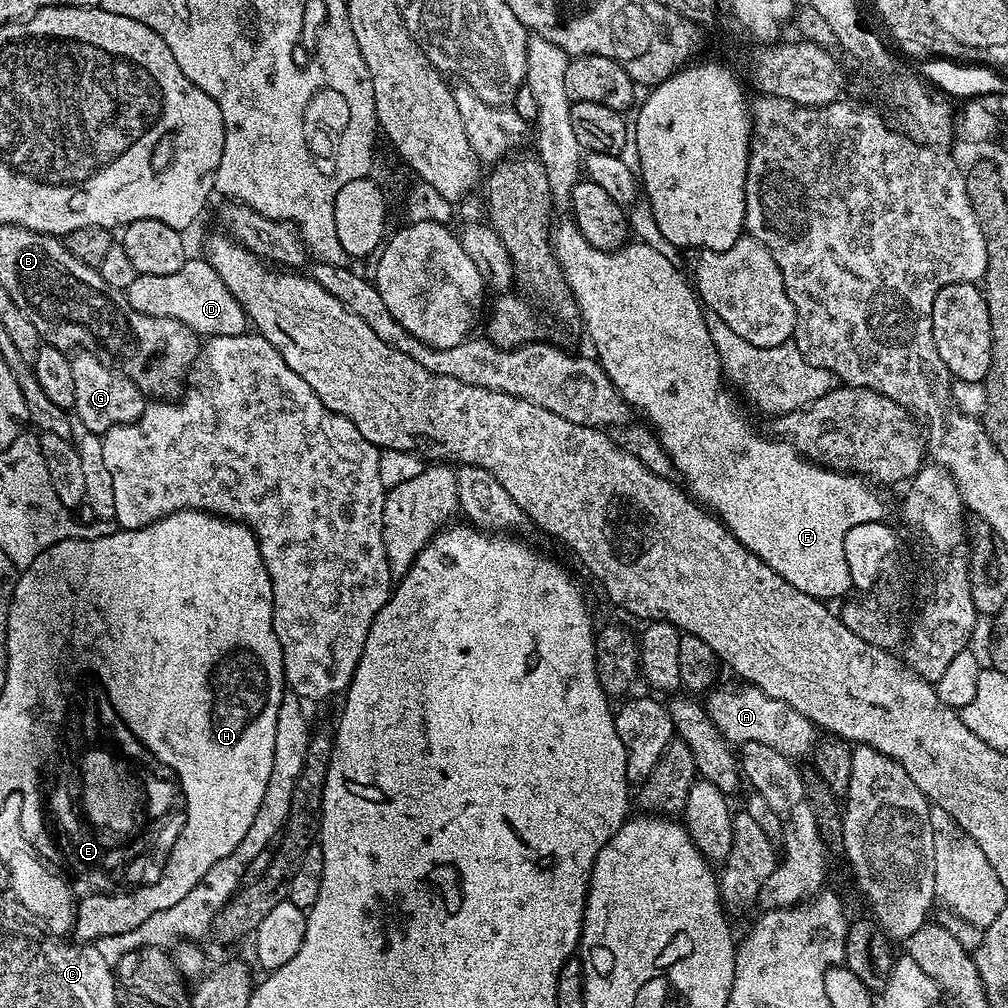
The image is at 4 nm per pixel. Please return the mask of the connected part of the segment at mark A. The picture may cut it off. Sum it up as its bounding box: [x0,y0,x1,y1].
[706,684,820,760]

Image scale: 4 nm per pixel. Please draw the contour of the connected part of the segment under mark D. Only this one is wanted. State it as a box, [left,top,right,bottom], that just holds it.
[126,258,250,338]

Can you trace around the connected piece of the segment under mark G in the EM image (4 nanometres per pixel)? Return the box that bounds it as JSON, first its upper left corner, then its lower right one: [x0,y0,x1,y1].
[71,350,146,434]

